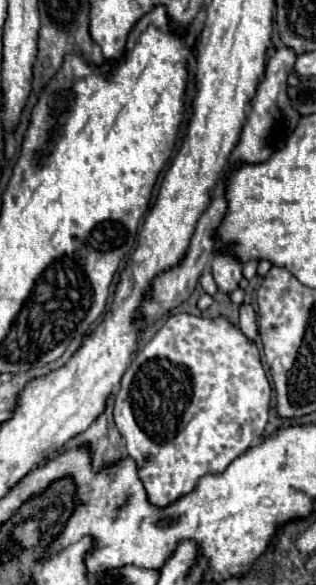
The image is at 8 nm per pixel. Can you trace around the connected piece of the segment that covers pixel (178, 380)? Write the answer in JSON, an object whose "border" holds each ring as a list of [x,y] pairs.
{"border":[[[178,313],[172,315],[164,327],[154,335],[154,339],[150,343],[146,343],[134,357],[134,363],[130,363],[130,367],[126,369],[126,373],[122,375],[122,383],[116,395],[116,403],[114,403],[114,421],[118,431],[122,433],[124,441],[126,441],[126,449],[130,453],[130,457],[138,463],[138,471],[140,471],[140,479],[146,487],[148,499],[150,503],[158,505],[158,507],[166,507],[168,503],[174,503],[180,495],[190,493],[198,479],[206,473],[222,473],[226,471],[226,467],[238,457],[242,455],[248,447],[252,447],[254,443],[258,443],[264,435],[264,427],[268,423],[268,411],[270,411],[270,397],[272,397],[272,389],[270,383],[266,379],[262,361],[260,361],[260,351],[256,347],[254,341],[250,341],[242,329],[232,323],[226,317],[216,317],[216,319],[206,319],[206,317],[196,317],[196,315],[188,315],[188,313]]]}

